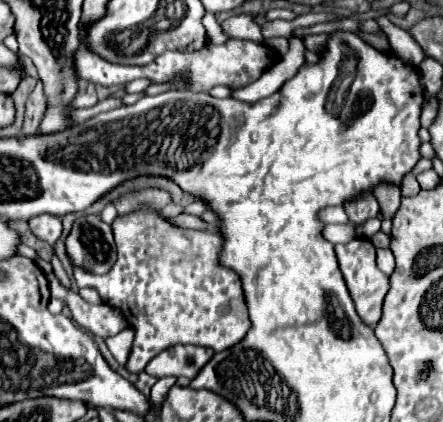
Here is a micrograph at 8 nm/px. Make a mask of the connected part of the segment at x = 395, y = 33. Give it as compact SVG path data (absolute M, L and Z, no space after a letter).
M386 16L378 17L375 21L382 26L382 30L387 34L392 52L403 61L418 66L424 59L424 52L411 35L394 25Z

